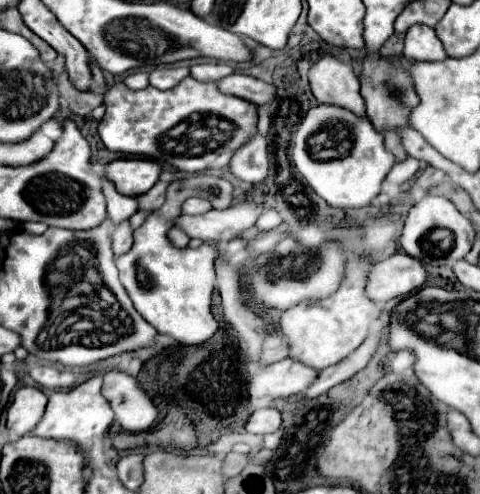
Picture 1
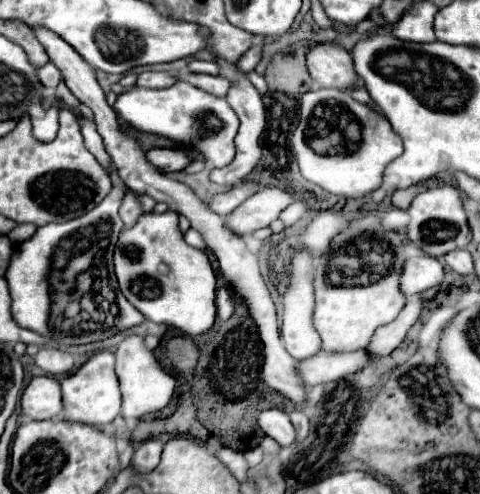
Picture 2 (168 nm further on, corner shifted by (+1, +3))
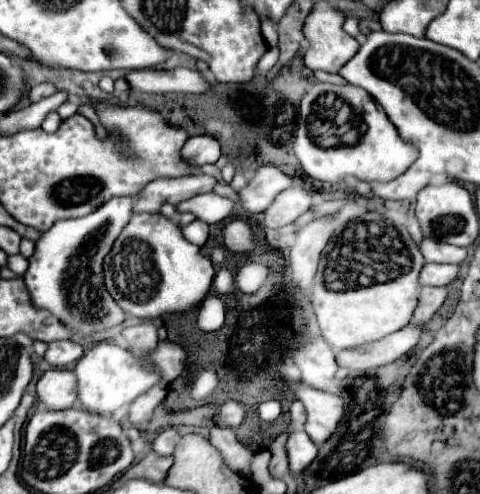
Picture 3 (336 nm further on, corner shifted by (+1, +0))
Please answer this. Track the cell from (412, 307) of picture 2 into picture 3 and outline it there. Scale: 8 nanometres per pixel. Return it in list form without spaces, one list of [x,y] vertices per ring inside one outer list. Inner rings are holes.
[[[424,286],[420,292],[420,302],[414,312],[414,320],[410,324],[426,324],[434,312],[442,306],[446,300],[446,288],[444,286]]]

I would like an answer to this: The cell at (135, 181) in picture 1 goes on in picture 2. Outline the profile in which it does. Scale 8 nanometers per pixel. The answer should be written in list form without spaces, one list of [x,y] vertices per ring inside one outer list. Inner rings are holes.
[[[152,149],[146,151],[146,159],[160,169],[162,173],[170,173],[170,171],[182,171],[190,159],[186,153],[178,151],[178,149]]]

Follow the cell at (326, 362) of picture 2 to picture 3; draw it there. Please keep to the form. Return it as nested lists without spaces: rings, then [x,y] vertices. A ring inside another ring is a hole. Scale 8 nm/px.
[[[406,326],[378,342],[346,348],[336,356],[336,360],[340,366],[348,366],[352,370],[368,370],[382,364],[390,364],[418,344],[422,330],[424,326]]]

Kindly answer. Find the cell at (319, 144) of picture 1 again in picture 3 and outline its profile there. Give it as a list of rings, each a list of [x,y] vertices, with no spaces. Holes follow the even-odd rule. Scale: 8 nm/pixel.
[[[314,82],[312,88],[304,94],[302,106],[300,106],[300,124],[294,140],[294,152],[300,160],[302,170],[322,182],[342,182],[346,178],[358,178],[366,182],[388,182],[406,172],[406,168],[416,160],[418,150],[414,144],[404,140],[396,126],[388,120],[386,112],[374,98],[352,84],[346,86],[334,86],[324,82]],[[334,100],[344,102],[350,106],[348,126],[336,124],[332,114],[338,114],[340,104],[336,106]]]

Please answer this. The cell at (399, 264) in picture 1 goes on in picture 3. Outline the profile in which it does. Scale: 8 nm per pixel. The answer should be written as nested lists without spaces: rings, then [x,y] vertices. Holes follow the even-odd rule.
[[[426,264],[420,276],[420,284],[432,286],[446,286],[458,276],[460,264]]]

